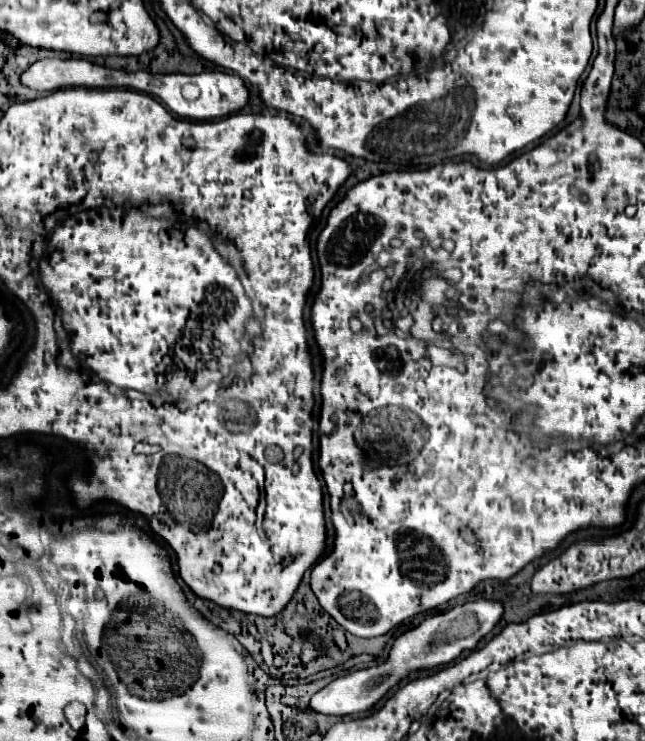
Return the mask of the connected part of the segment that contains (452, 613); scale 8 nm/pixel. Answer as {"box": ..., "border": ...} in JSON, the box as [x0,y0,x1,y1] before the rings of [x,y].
{"box":[311,598,505,716],"border":[[[479,598],[473,602],[467,602],[463,606],[457,606],[453,610],[447,610],[443,614],[435,614],[421,622],[417,628],[401,634],[391,652],[389,658],[373,668],[365,668],[359,672],[349,672],[337,680],[333,680],[329,686],[319,690],[311,698],[311,708],[319,714],[331,714],[331,716],[349,716],[371,710],[393,686],[397,686],[403,678],[407,678],[413,672],[419,670],[431,670],[445,666],[453,662],[457,656],[461,656],[465,650],[477,648],[477,644],[493,632],[497,622],[503,618],[505,606],[499,600],[487,600]]]}

